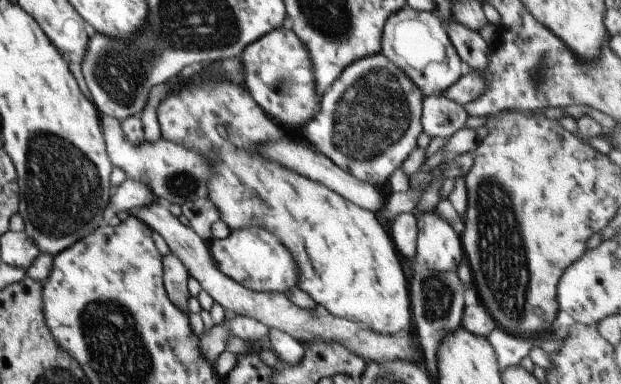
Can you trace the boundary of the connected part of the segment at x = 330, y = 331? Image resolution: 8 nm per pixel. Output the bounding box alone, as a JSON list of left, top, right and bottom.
[132,202,423,367]

